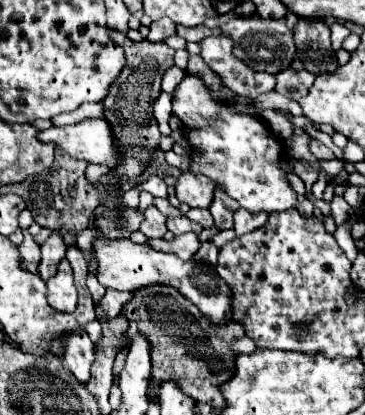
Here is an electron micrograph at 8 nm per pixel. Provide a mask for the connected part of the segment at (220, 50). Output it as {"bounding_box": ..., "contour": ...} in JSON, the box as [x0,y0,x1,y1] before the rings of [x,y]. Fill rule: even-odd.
{"bounding_box":[199,34,275,98],"contour":[[[225,34],[209,36],[199,42],[201,58],[207,66],[217,72],[225,86],[245,98],[257,98],[259,94],[269,92],[275,88],[275,78],[265,72],[255,72],[245,66],[239,58],[233,56],[233,40]]]}

